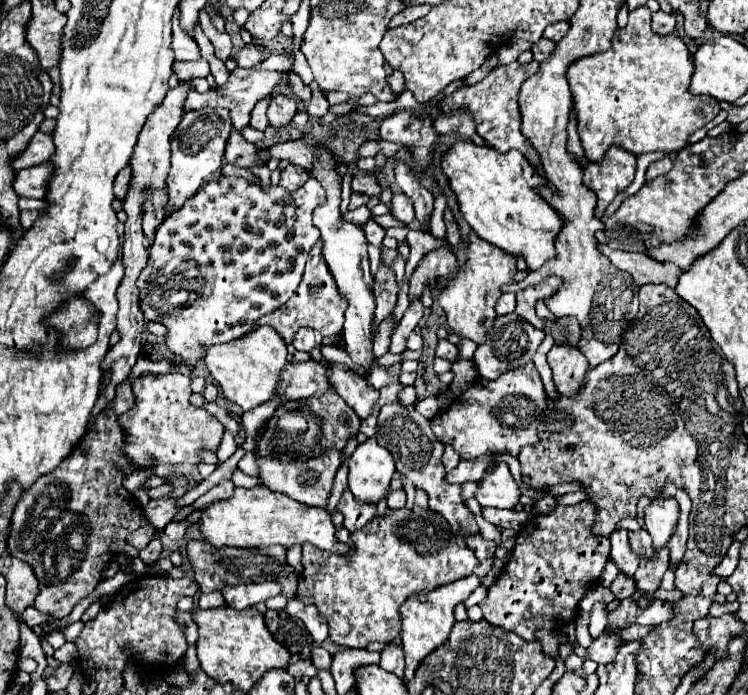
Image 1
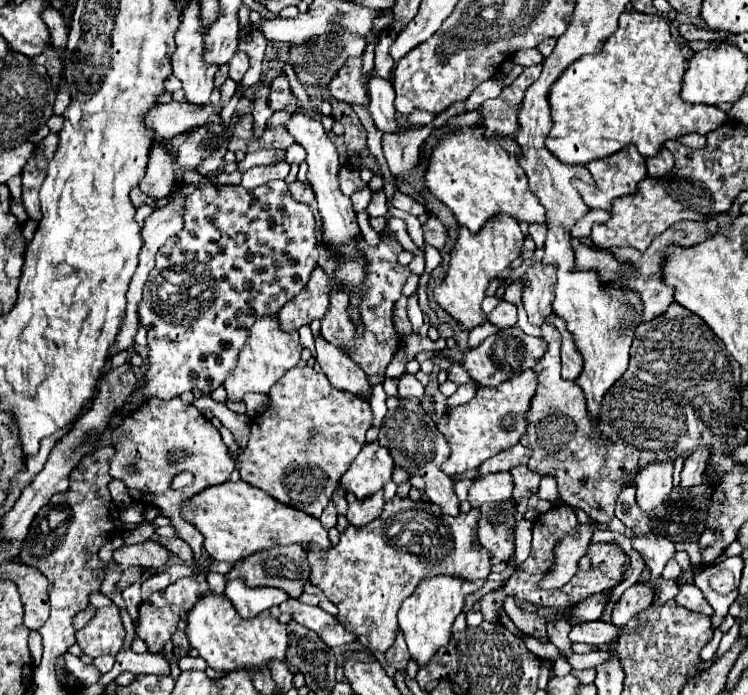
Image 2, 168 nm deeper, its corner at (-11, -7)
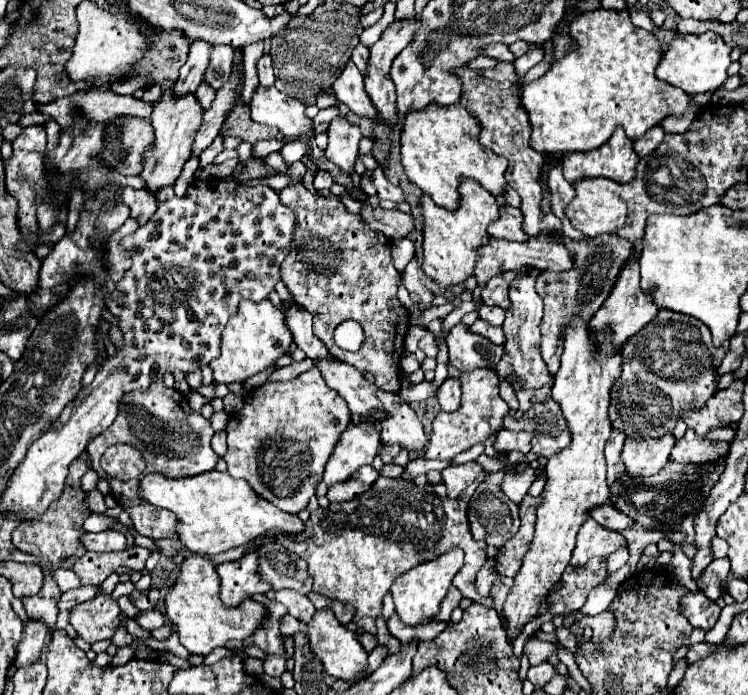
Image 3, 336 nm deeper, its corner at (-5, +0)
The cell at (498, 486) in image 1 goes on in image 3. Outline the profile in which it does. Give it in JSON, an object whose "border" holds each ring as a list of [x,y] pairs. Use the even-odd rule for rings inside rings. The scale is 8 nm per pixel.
{"border":[[[467,462],[463,466],[449,466],[445,468],[443,482],[447,486],[447,496],[449,498],[459,498],[461,492],[477,480],[477,476],[483,472],[483,466],[477,462]]]}

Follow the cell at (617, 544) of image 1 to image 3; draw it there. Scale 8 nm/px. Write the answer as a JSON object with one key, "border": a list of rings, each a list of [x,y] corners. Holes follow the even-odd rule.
{"border":[[[687,592],[681,596],[681,610],[693,628],[703,630],[711,630],[721,612],[721,608],[701,592]]]}

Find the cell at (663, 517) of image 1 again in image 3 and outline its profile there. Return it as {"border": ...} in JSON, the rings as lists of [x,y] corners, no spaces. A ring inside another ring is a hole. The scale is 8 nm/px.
{"border":[[[673,434],[649,442],[637,442],[627,438],[621,458],[629,476],[653,476],[659,474],[661,468],[667,464],[673,446],[675,446]]]}

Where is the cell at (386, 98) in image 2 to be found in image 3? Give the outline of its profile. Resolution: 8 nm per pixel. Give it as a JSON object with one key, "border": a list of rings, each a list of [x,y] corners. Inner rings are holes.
{"border":[[[357,44],[357,48],[353,50],[351,60],[355,62],[355,66],[361,70],[361,74],[365,76],[365,68],[369,66],[369,48],[363,44]]]}

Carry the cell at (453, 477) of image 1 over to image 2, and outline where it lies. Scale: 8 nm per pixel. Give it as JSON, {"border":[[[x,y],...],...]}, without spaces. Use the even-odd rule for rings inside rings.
{"border":[[[517,443],[511,449],[505,449],[503,453],[497,453],[493,457],[489,457],[479,467],[479,475],[483,475],[483,473],[495,473],[495,471],[511,471],[517,465],[527,465],[529,457],[531,457],[531,449],[527,449],[521,443]]]}

